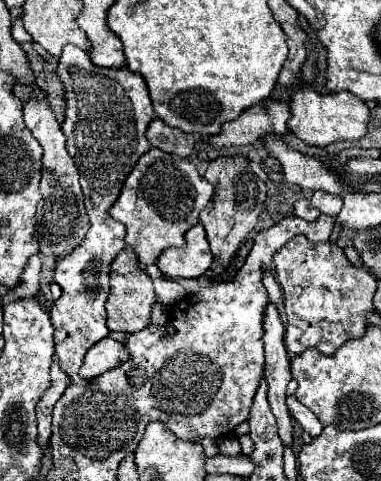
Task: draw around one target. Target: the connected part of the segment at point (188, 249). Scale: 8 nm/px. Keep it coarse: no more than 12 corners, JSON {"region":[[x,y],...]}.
{"region":[[205,228],[187,230],[183,246],[157,258],[159,270],[175,278],[197,278],[213,256]]}

